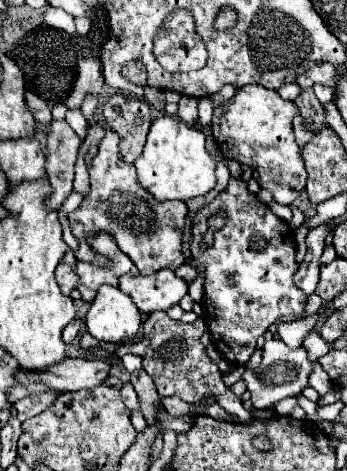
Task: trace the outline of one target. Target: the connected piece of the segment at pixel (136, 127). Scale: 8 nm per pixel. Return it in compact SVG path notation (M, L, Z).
M113 94L103 106L105 124L121 136L119 152L125 162L135 162L151 126L151 108L139 98Z

